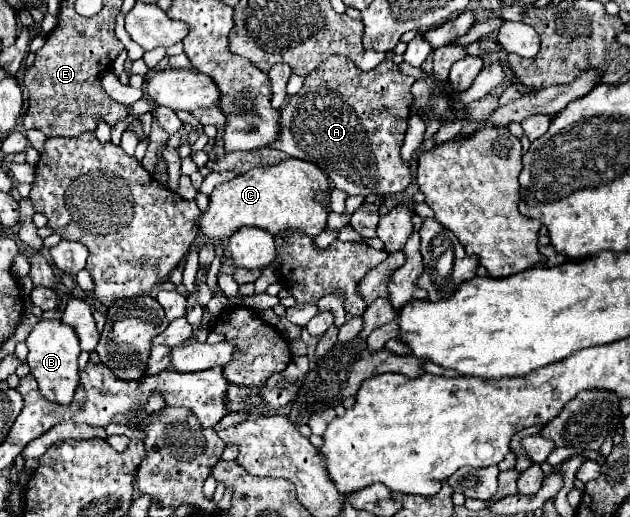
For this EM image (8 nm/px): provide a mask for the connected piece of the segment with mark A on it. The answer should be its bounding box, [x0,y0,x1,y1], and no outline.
[271,55,413,197]

